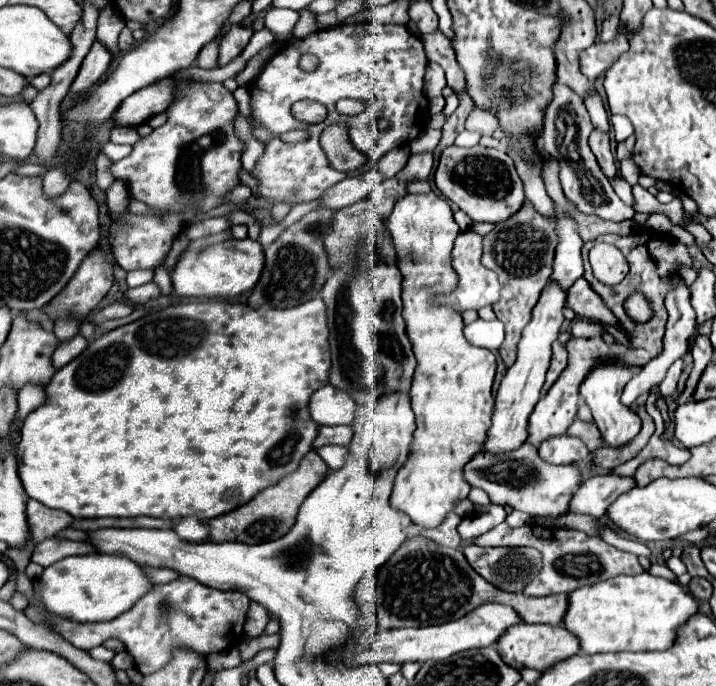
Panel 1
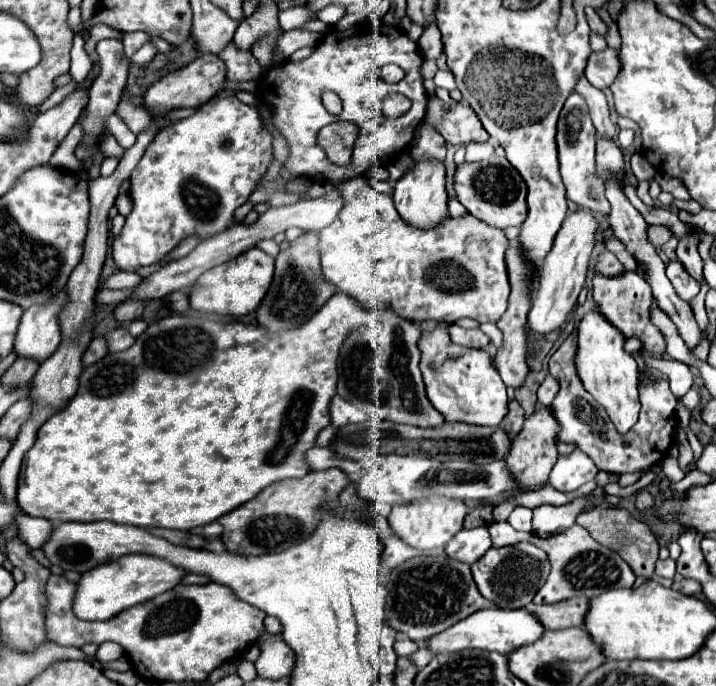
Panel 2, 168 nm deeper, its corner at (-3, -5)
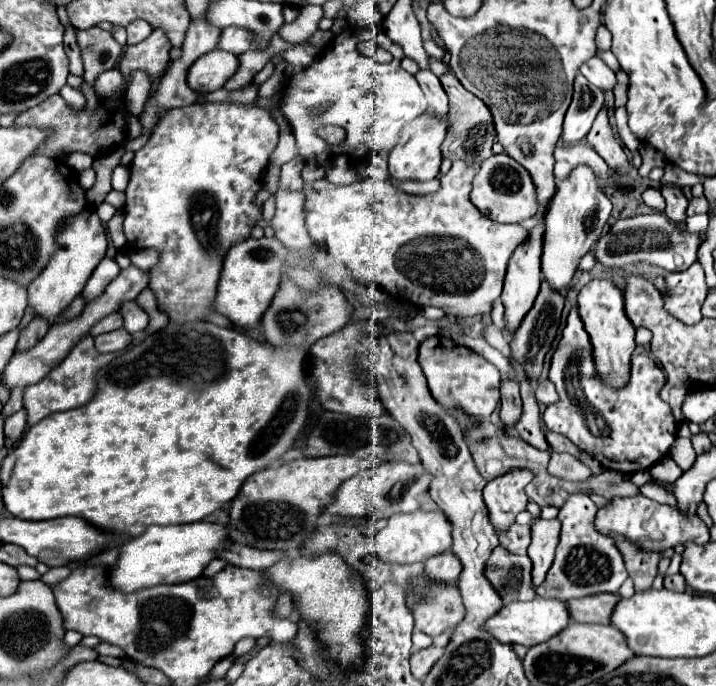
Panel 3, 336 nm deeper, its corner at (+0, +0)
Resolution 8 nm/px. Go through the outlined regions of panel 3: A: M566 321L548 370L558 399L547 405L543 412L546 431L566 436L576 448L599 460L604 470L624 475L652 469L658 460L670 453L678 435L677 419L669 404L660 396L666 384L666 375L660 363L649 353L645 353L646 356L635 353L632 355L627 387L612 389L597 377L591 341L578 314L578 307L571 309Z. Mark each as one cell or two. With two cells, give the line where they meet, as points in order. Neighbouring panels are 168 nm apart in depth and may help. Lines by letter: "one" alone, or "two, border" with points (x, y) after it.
A: one

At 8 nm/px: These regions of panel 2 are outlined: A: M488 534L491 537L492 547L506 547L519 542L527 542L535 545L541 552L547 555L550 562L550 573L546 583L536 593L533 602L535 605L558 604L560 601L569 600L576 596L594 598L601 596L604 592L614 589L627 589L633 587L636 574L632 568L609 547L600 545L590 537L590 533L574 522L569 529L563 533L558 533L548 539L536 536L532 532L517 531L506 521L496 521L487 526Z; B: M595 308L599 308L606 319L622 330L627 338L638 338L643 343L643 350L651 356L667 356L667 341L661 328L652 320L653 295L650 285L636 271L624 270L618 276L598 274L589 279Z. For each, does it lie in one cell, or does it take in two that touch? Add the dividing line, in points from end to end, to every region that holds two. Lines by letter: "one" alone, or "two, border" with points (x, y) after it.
A: one
B: one

